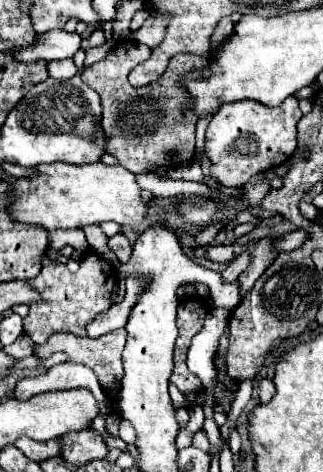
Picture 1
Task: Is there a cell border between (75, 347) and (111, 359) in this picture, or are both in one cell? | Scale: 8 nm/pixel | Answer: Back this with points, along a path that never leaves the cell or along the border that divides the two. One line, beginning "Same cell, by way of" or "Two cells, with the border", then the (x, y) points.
Same cell, by way of (103, 358)

